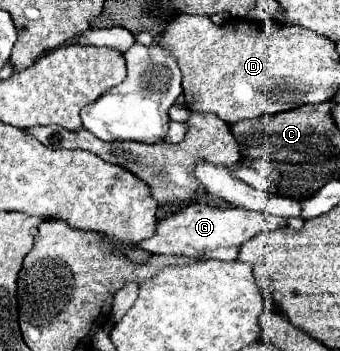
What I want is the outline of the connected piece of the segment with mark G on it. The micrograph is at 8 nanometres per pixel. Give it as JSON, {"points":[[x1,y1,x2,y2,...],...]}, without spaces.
{"points":[[195,202,191,206,185,206,163,220,157,222,155,234,137,246,147,250,149,254,167,254,167,256,199,256,209,250,215,250,219,246,241,246,251,236,263,232,263,230,275,230,287,226,285,218,253,212,253,210,241,210,241,208,219,208,211,204]]}

